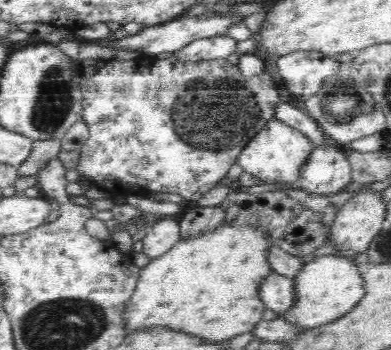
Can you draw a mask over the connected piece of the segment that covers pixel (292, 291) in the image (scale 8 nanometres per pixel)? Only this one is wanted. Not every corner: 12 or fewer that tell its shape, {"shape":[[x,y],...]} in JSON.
{"shape":[[274,273],[261,286],[267,309],[279,316],[297,304],[295,280]]}

